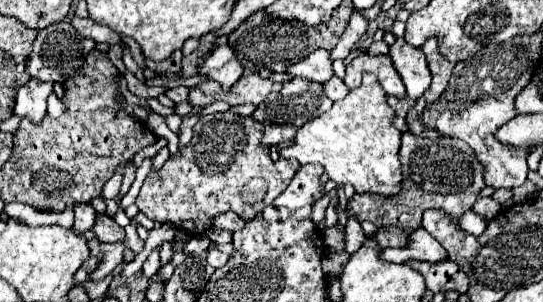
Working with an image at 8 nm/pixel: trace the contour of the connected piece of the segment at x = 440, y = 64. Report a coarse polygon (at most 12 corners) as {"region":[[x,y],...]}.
{"region":[[437,40],[421,46],[429,70],[431,86],[423,94],[427,106],[443,94],[455,64],[439,54]]}

